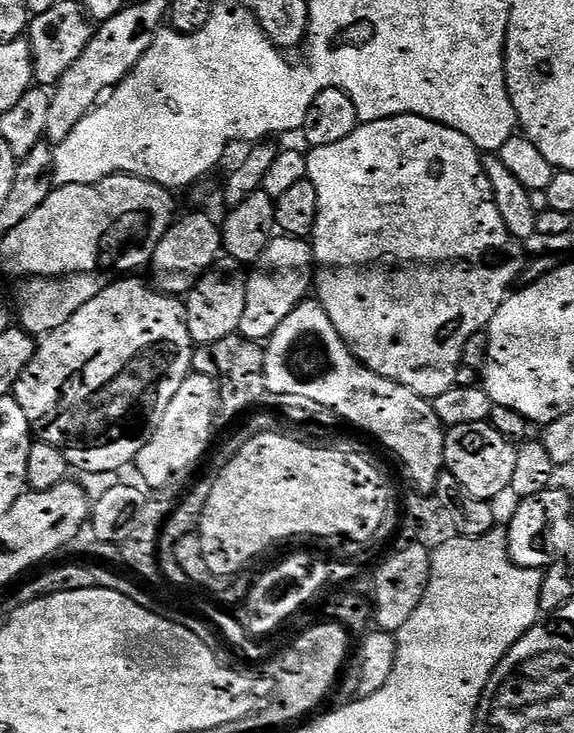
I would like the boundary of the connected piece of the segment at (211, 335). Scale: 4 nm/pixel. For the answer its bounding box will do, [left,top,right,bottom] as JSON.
[184,258,246,346]

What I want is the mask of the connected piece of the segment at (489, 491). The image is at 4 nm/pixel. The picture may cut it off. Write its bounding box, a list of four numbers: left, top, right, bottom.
[444,422,517,501]

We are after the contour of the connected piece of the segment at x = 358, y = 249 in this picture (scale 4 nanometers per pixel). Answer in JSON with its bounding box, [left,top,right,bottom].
[306,116,525,402]

